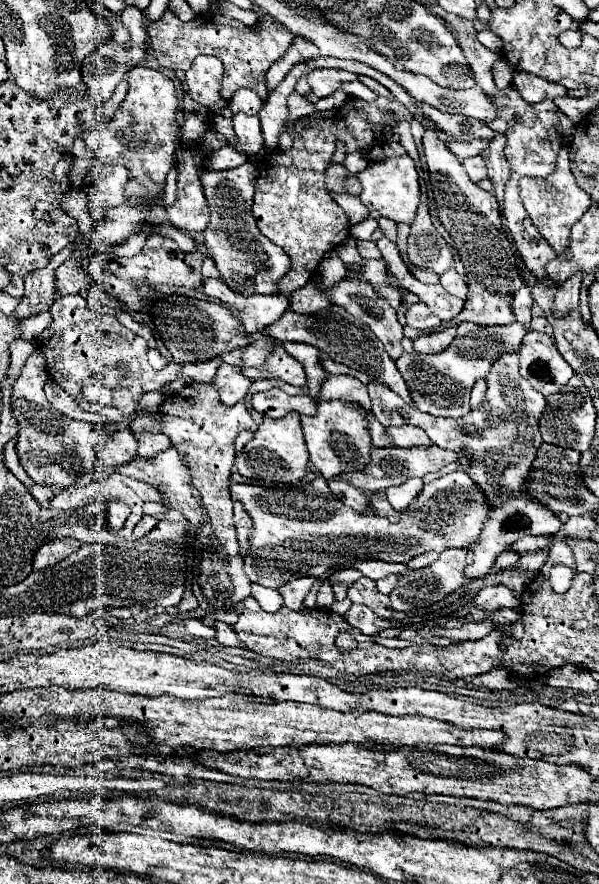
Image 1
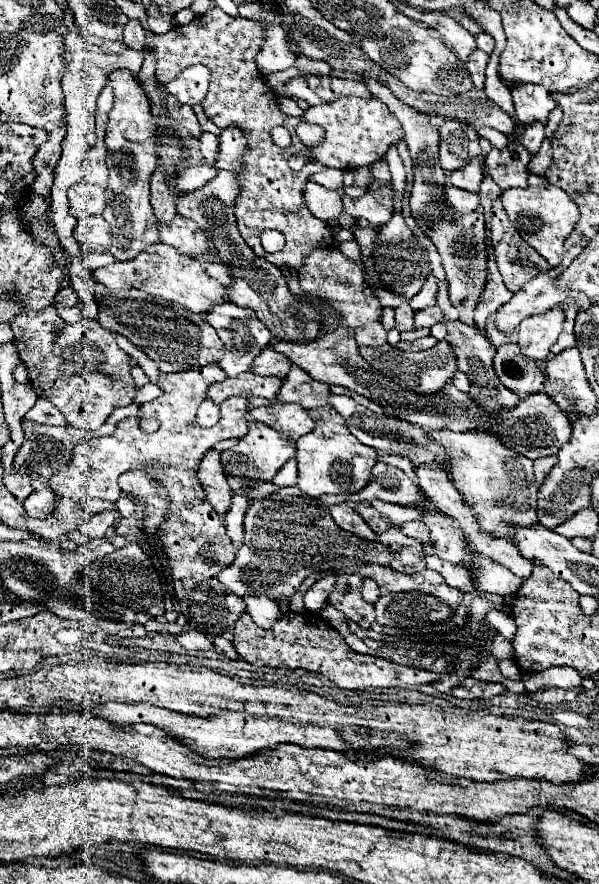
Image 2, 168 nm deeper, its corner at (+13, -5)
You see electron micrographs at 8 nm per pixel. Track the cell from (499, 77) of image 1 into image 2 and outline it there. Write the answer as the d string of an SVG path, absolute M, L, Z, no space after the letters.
M480 49L470 53L470 57L468 57L466 67L468 67L468 73L470 73L476 89L484 89L484 71L486 71L486 65L488 65L488 57L490 55L480 51Z

